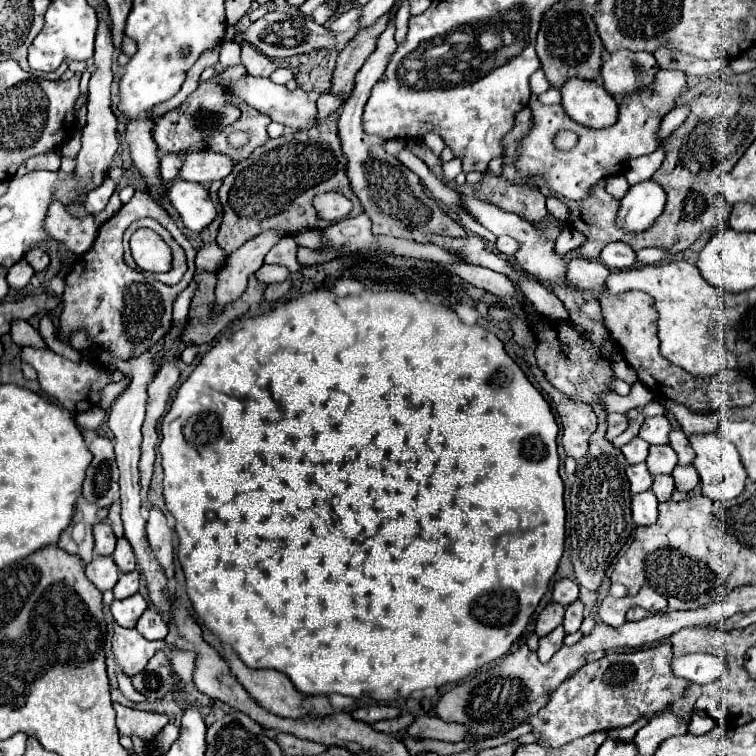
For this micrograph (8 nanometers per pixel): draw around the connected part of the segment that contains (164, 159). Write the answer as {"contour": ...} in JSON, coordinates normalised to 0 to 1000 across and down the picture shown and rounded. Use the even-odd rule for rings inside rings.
{"contour":[[[212,204],[212,230],[220,243],[225,243],[241,222],[238,204]]]}

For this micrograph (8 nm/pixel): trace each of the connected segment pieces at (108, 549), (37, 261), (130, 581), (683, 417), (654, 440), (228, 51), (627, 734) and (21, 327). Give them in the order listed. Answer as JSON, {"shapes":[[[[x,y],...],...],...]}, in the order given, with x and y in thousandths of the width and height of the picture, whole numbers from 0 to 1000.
{"shapes":[[[[132,690],[124,696],[124,730],[132,733],[132,735],[146,735],[151,730],[151,722],[153,722],[153,709],[146,698],[146,693],[140,690]]],[[[42,328],[42,331],[32,339],[32,344],[34,344],[48,360],[56,360],[56,357],[63,352],[63,336],[61,336],[58,331],[53,331],[53,328]]],[[[175,754],[175,757],[159,762],[159,767],[148,778],[148,783],[151,783],[151,791],[161,794],[161,791],[169,791],[169,788],[180,786],[183,778],[185,778],[185,757],[183,754]]],[[[881,529],[878,537],[894,550],[894,556],[899,558],[907,577],[942,574],[950,566],[947,548],[921,548],[921,545],[910,542],[907,537],[899,537],[897,532],[889,532],[889,529]]],[[[865,550],[854,553],[847,566],[847,579],[854,582],[857,587],[884,587],[884,571],[886,571],[886,558],[881,550]]],[[[296,56],[294,66],[291,66],[291,85],[294,85],[294,90],[304,90],[304,87],[320,85],[317,82],[317,58]]],[[[847,950],[844,955],[828,960],[828,963],[815,963],[815,966],[804,966],[804,976],[810,979],[836,979],[841,974],[841,968],[854,958],[854,950]]],[[[16,423],[13,444],[16,444],[16,452],[24,455],[26,460],[32,460],[32,458],[42,458],[42,460],[61,458],[56,444],[50,442],[50,437],[45,437],[37,423]]]]}

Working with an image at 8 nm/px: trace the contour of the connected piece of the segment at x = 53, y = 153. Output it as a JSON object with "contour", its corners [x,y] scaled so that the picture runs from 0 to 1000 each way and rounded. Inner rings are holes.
{"contour":[[[66,198],[61,204],[50,204],[37,209],[37,214],[32,214],[32,220],[26,220],[26,225],[21,228],[24,233],[32,233],[42,225],[77,225],[79,222],[79,198]]]}

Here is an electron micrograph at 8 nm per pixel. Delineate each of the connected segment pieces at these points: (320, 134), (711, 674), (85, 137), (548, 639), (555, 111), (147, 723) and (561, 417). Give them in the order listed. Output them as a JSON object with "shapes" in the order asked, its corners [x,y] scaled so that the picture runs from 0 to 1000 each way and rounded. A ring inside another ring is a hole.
{"shapes":[[[[439,148],[423,167],[354,185],[349,193],[339,196],[328,212],[312,217],[312,225],[296,235],[288,254],[296,275],[296,294],[288,304],[286,323],[302,341],[325,317],[347,310],[349,304],[365,304],[373,312],[386,312],[386,307],[397,307],[402,302],[429,304],[434,294],[423,294],[423,288],[418,288],[413,262],[434,251],[450,251],[455,259],[466,262],[466,286],[479,280],[458,233],[458,206],[452,204],[447,183],[447,148]]],[[[907,865],[905,870],[892,870],[892,892],[926,907],[944,902],[955,889],[958,884],[950,881],[950,870],[939,865]]],[[[130,24],[130,40],[127,40],[127,66],[124,66],[124,95],[119,98],[119,114],[116,114],[116,161],[108,172],[108,198],[101,206],[101,230],[106,230],[106,246],[116,246],[122,238],[122,249],[132,246],[138,228],[146,225],[148,209],[156,198],[153,185],[153,153],[146,146],[146,114],[148,114],[148,42],[146,32],[140,26]]],[[[738,828],[733,836],[728,836],[725,841],[720,841],[714,847],[714,857],[712,857],[712,870],[714,876],[725,876],[741,857],[743,857],[743,847],[746,847],[749,836],[743,828]]],[[[873,93],[868,98],[868,108],[862,111],[862,116],[854,116],[847,124],[828,127],[828,132],[820,138],[817,161],[799,172],[767,167],[759,159],[754,159],[754,153],[743,146],[743,140],[720,140],[704,127],[698,140],[704,140],[706,167],[685,188],[685,206],[680,212],[680,220],[690,233],[717,233],[722,246],[738,259],[754,265],[775,262],[780,257],[778,251],[791,238],[815,230],[828,230],[833,222],[831,217],[833,212],[860,204],[873,193],[868,180],[870,167],[878,151],[884,151],[884,146],[892,143],[892,135],[905,116],[907,116],[907,98],[902,93]],[[741,172],[757,172],[765,177],[762,193],[751,201],[743,201],[733,193],[733,180]]],[[[151,931],[153,939],[153,960],[161,974],[185,974],[198,981],[225,952],[220,944],[188,942],[177,937],[167,937],[161,931]]],[[[704,481],[704,495],[714,505],[714,511],[722,513],[722,519],[728,524],[735,524],[733,540],[735,540],[738,558],[746,566],[743,569],[743,590],[751,603],[759,603],[762,608],[767,608],[778,595],[780,574],[786,574],[786,569],[788,569],[788,548],[783,545],[783,540],[778,534],[746,526],[746,521],[741,521],[722,503],[722,497],[712,481]]]]}

